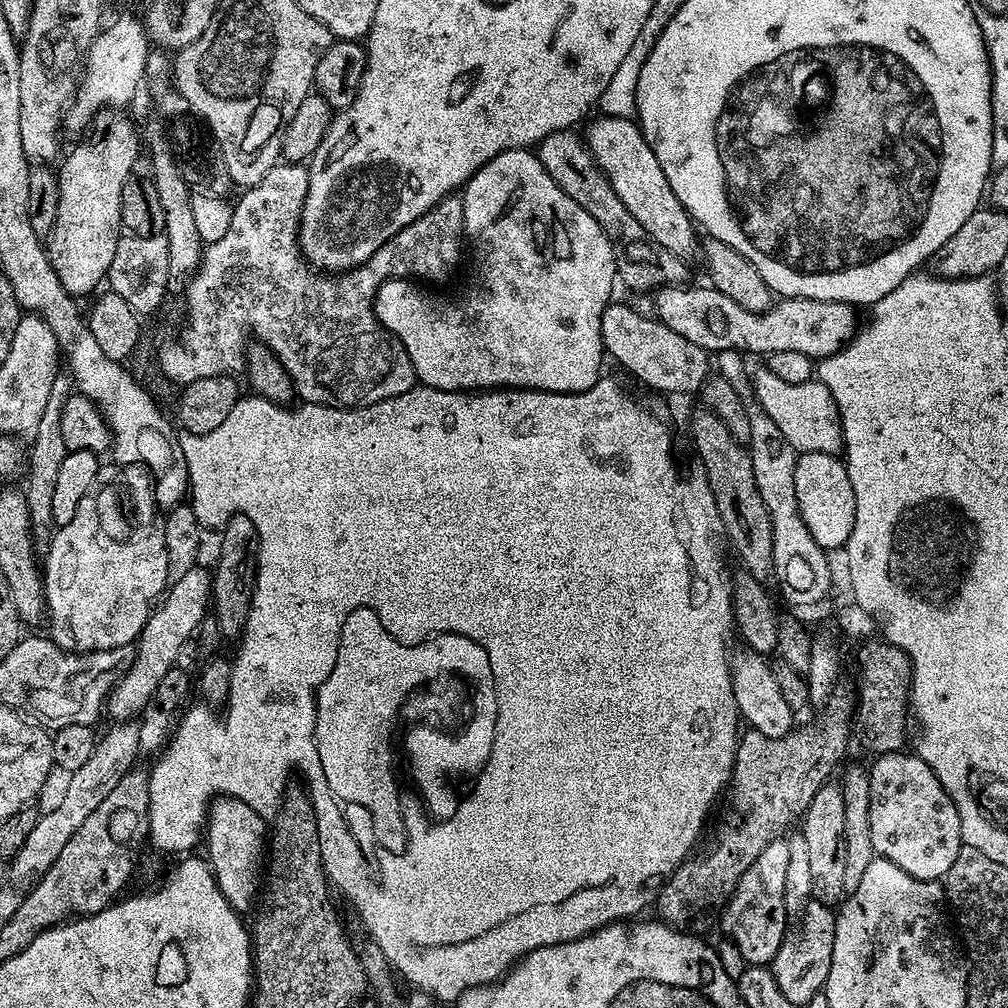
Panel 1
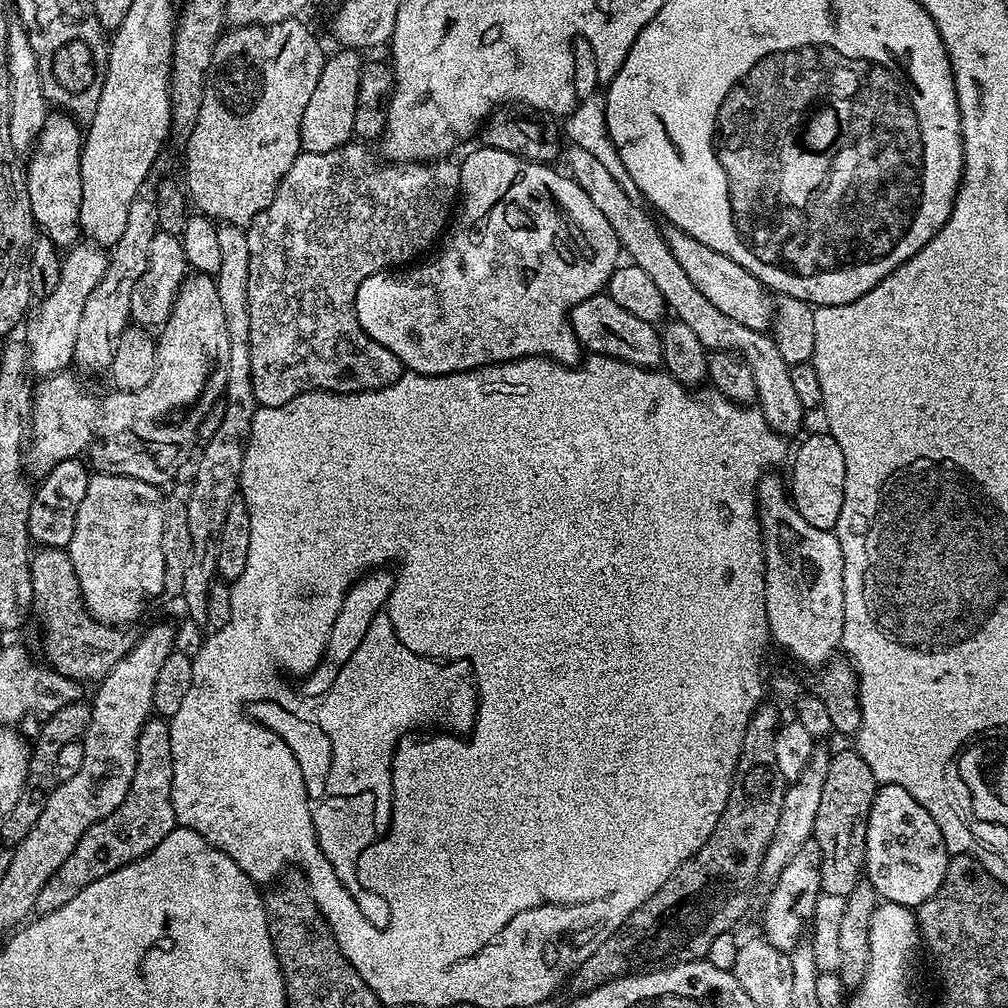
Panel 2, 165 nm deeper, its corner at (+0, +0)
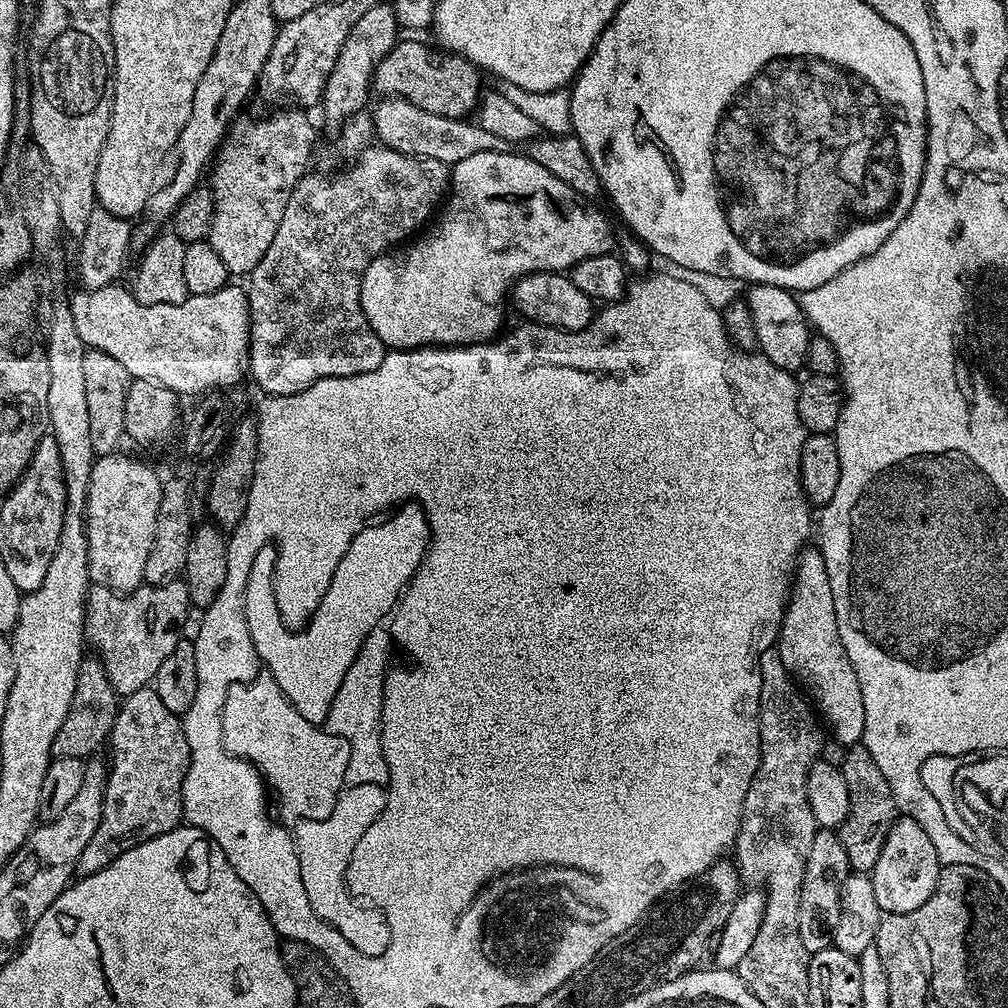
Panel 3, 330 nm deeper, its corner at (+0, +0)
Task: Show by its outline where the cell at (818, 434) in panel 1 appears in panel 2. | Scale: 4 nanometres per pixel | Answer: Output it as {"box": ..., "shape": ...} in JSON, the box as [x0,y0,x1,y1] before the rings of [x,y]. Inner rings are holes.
{"box":[562,143,806,437],"shape":[[[569,143],[563,149],[562,160],[568,163],[566,167],[567,175],[571,176],[572,181],[582,190],[586,190],[586,195],[590,197],[590,202],[602,210],[602,218],[606,218],[612,227],[612,234],[617,245],[620,244],[628,251],[627,259],[646,270],[650,282],[658,286],[662,294],[665,305],[670,309],[671,315],[675,319],[686,322],[694,334],[698,334],[698,342],[709,350],[719,350],[721,352],[730,352],[740,357],[750,366],[750,374],[754,378],[756,387],[756,404],[761,414],[765,416],[766,422],[783,437],[791,437],[791,432],[796,432],[800,428],[806,416],[806,409],[802,402],[798,402],[798,394],[794,394],[794,386],[790,386],[789,365],[778,354],[778,346],[772,341],[771,335],[750,330],[750,326],[741,326],[739,322],[734,322],[734,318],[729,318],[727,314],[722,314],[722,310],[717,310],[705,296],[698,291],[698,286],[690,282],[686,270],[678,266],[678,258],[670,250],[670,246],[664,241],[664,234],[661,225],[656,225],[634,201],[628,197],[628,188],[619,184],[582,146]]]}

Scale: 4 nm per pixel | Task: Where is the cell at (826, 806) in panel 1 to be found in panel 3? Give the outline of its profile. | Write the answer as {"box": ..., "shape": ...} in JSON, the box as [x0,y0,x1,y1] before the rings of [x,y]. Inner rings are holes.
{"box":[838,743,898,874],"shape":[[[863,743],[853,744],[847,749],[845,762],[839,769],[846,778],[846,790],[850,794],[850,810],[838,829],[842,850],[846,850],[848,867],[853,873],[871,874],[874,862],[878,862],[878,854],[882,854],[886,834],[890,834],[898,819],[898,806],[890,782],[886,782],[882,770],[878,770],[878,762],[870,758],[870,750],[866,750]]]}

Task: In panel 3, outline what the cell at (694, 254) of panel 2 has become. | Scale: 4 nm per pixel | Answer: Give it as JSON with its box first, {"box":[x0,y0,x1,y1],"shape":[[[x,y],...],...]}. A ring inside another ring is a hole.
{"box":[746,284,810,374],"shape":[[[753,284],[747,289],[746,299],[750,306],[750,314],[754,316],[754,330],[756,331],[756,343],[759,351],[766,359],[777,368],[796,374],[799,368],[803,369],[806,364],[806,350],[810,339],[810,325],[803,310],[800,309],[800,301],[789,289],[770,286],[769,284]]]}

